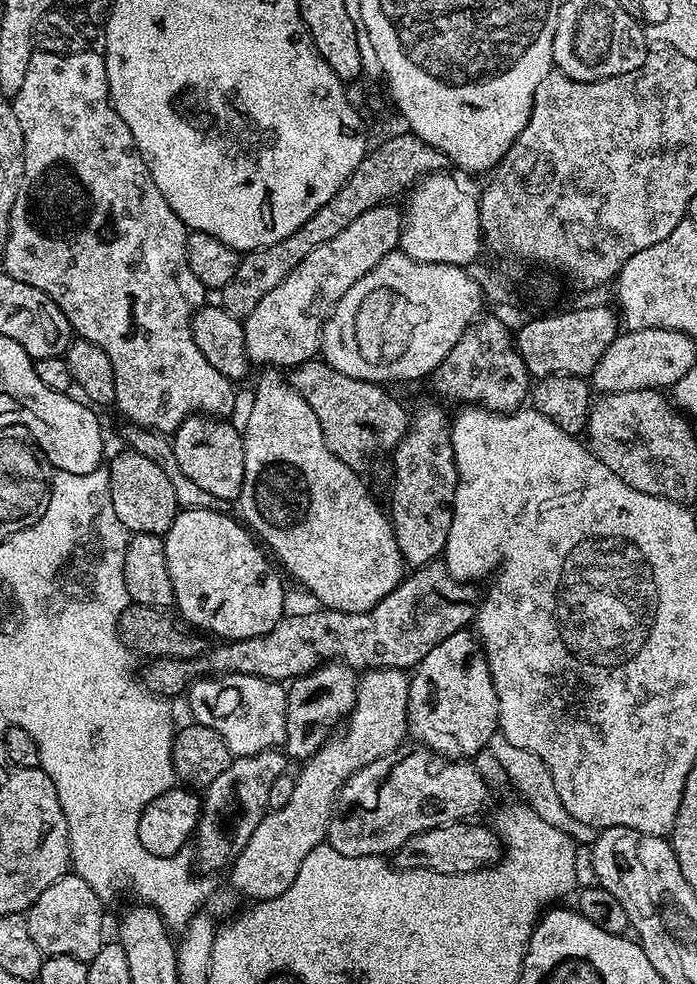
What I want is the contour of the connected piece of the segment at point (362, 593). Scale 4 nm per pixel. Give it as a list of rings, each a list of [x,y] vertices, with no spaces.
[[[264,370],[261,372],[264,373],[261,374],[260,381],[256,384],[256,397],[253,398],[252,405],[248,408],[248,417],[245,418],[244,424],[242,423],[244,481],[242,482],[242,490],[238,501],[241,512],[239,512],[239,515],[242,517],[243,523],[263,541],[267,551],[275,557],[278,564],[278,559],[280,559],[281,565],[279,564],[279,567],[285,573],[288,571],[317,600],[317,605],[333,608],[335,612],[365,612],[370,610],[374,606],[378,606],[378,602],[382,602],[382,598],[386,598],[386,594],[390,594],[390,590],[397,588],[406,575],[406,565],[402,554],[398,550],[398,542],[394,538],[394,530],[392,529],[392,522],[388,518],[388,513],[381,505],[380,508],[376,505],[376,500],[368,493],[367,486],[360,481],[362,479],[361,473],[354,471],[350,466],[346,466],[346,462],[342,462],[342,458],[335,456],[325,446],[322,426],[318,422],[318,414],[314,414],[314,410],[310,410],[306,398],[302,398],[302,394],[295,392],[291,383],[284,381],[283,384],[280,381],[281,373],[279,371]]]

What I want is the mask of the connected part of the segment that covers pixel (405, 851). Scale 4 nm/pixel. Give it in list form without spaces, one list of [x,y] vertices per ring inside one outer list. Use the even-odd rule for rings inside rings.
[[[457,822],[443,824],[411,836],[395,853],[394,864],[397,868],[429,868],[442,874],[466,874],[487,868],[499,861],[502,855],[500,837],[491,827],[483,828],[480,822]]]

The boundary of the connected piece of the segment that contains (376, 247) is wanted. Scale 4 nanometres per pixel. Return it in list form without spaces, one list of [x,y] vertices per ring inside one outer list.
[[[391,203],[379,204],[366,210],[346,230],[330,242],[322,242],[318,250],[306,254],[294,270],[270,294],[254,306],[249,316],[243,317],[244,352],[253,365],[273,366],[278,370],[291,370],[305,364],[320,352],[320,335],[332,307],[366,274],[378,266],[386,254],[397,251],[402,231],[402,212]]]

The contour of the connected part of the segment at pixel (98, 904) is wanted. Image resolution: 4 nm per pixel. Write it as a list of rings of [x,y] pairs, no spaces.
[[[66,874],[54,882],[54,886],[46,886],[42,894],[28,909],[26,915],[30,926],[30,938],[34,938],[34,946],[45,957],[54,955],[70,955],[71,958],[85,962],[95,961],[101,955],[104,944],[104,908],[100,896],[81,876]]]

